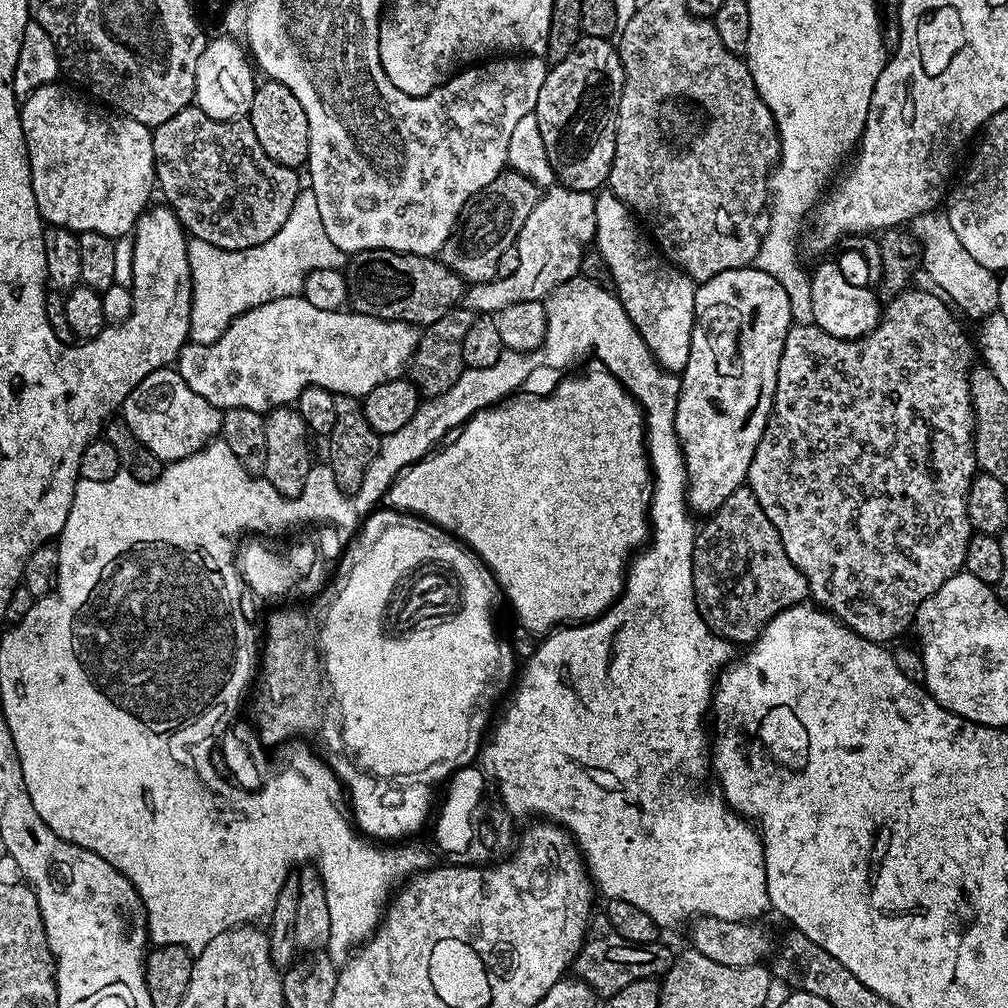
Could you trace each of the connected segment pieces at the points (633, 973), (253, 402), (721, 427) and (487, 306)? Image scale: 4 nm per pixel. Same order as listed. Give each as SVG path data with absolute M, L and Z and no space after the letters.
M603 915L591 917L590 927L584 937L584 945L580 948L574 961L574 972L584 983L589 984L597 997L607 998L618 994L630 982L663 978L671 970L674 952L663 942L654 944L629 944L622 939L608 924Z
M303 295L287 296L243 312L212 344L187 343L180 351L178 371L182 379L215 408L245 408L265 414L274 408L295 405L308 386L318 386L336 396L363 398L387 380L398 380L411 365L419 346L421 329L401 320L383 320L355 310L318 310Z
M755 266L722 270L722 274L714 274L714 278L703 281L696 290L694 314L696 317L694 318L692 337L690 338L690 358L680 376L680 393L678 394L678 406L674 414L674 430L680 439L680 449L684 455L684 465L688 471L688 507L693 513L711 514L716 512L718 506L722 506L722 502L726 502L726 498L730 498L730 494L734 494L734 490L738 490L748 479L750 462L754 458L758 442L768 425L768 416L772 413L772 399L776 393L776 375L780 365L782 346L794 321L790 314L790 302L785 298L780 284L774 278L770 278L770 274L766 274L761 268Z
M563 186L547 189L541 195L538 206L530 210L530 218L526 218L526 226L522 226L516 239L518 270L507 278L471 285L465 291L463 307L472 314L495 314L506 306L514 306L514 302L544 300L558 286L580 276L580 263L595 238L596 196Z

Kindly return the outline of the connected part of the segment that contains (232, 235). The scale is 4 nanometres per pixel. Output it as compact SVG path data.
M189 106L157 126L152 141L159 195L161 192L168 199L165 200L167 207L180 219L185 233L193 240L210 242L210 246L246 250L270 242L270 238L282 230L286 218L290 218L290 210L294 210L294 202L302 191L301 173L274 162L274 158L262 150L258 134L254 134L254 126L246 118L215 120L201 108Z

